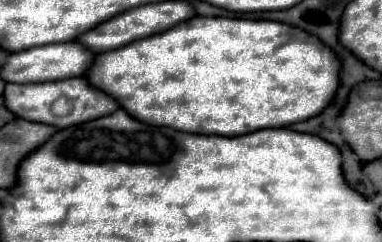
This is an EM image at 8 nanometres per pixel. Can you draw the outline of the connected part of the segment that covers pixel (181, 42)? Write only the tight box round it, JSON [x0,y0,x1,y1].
[83,16,339,136]

